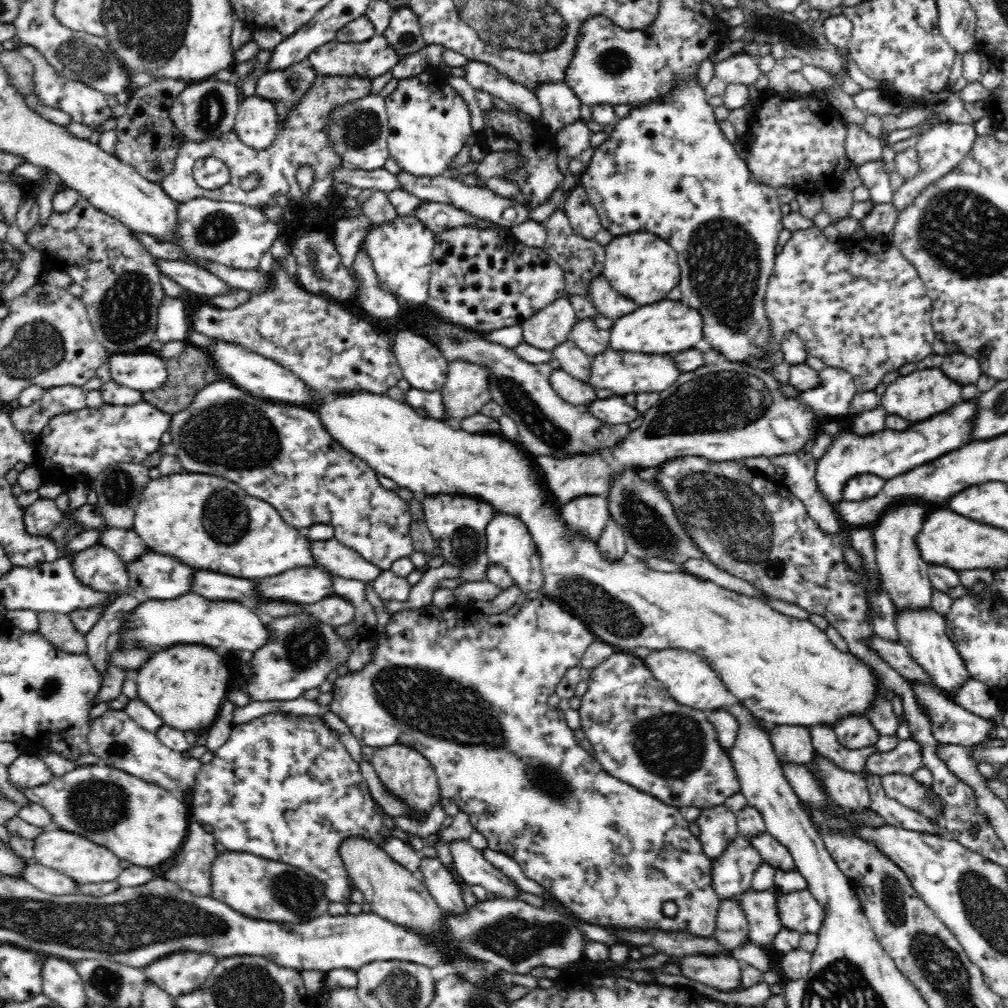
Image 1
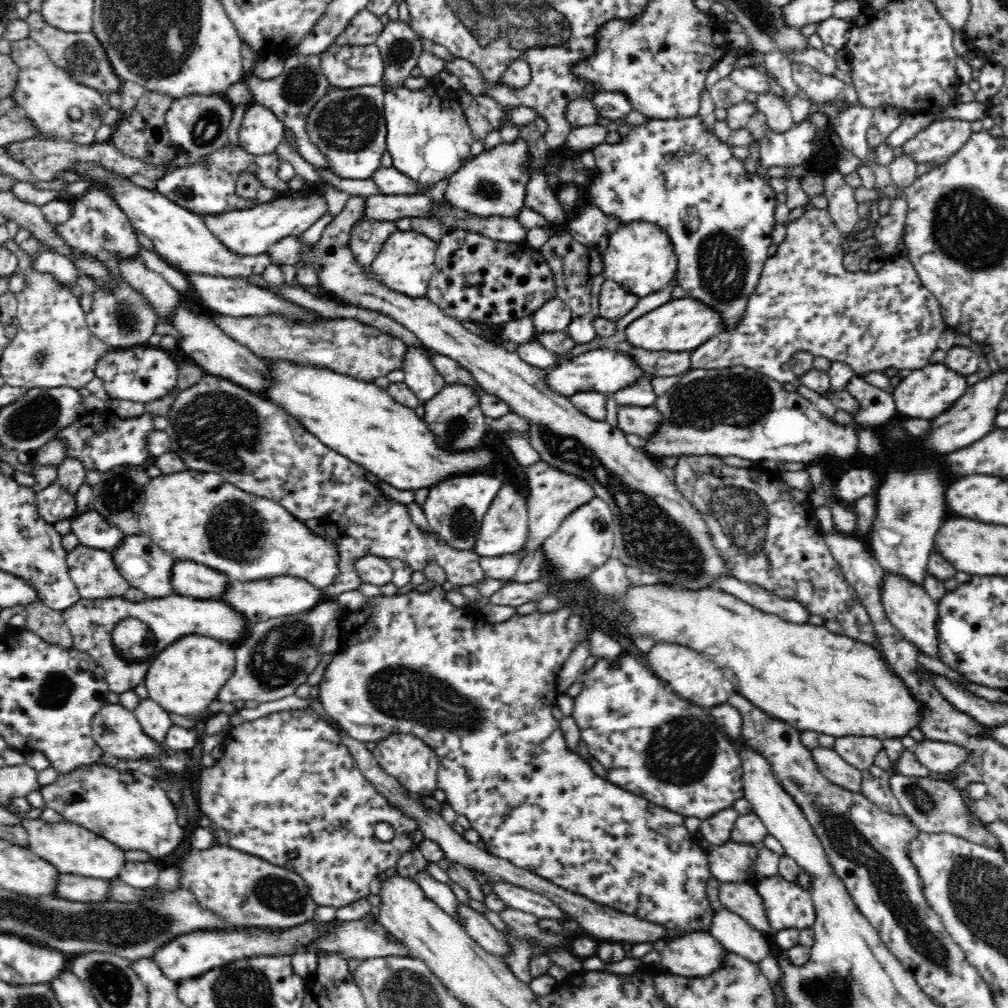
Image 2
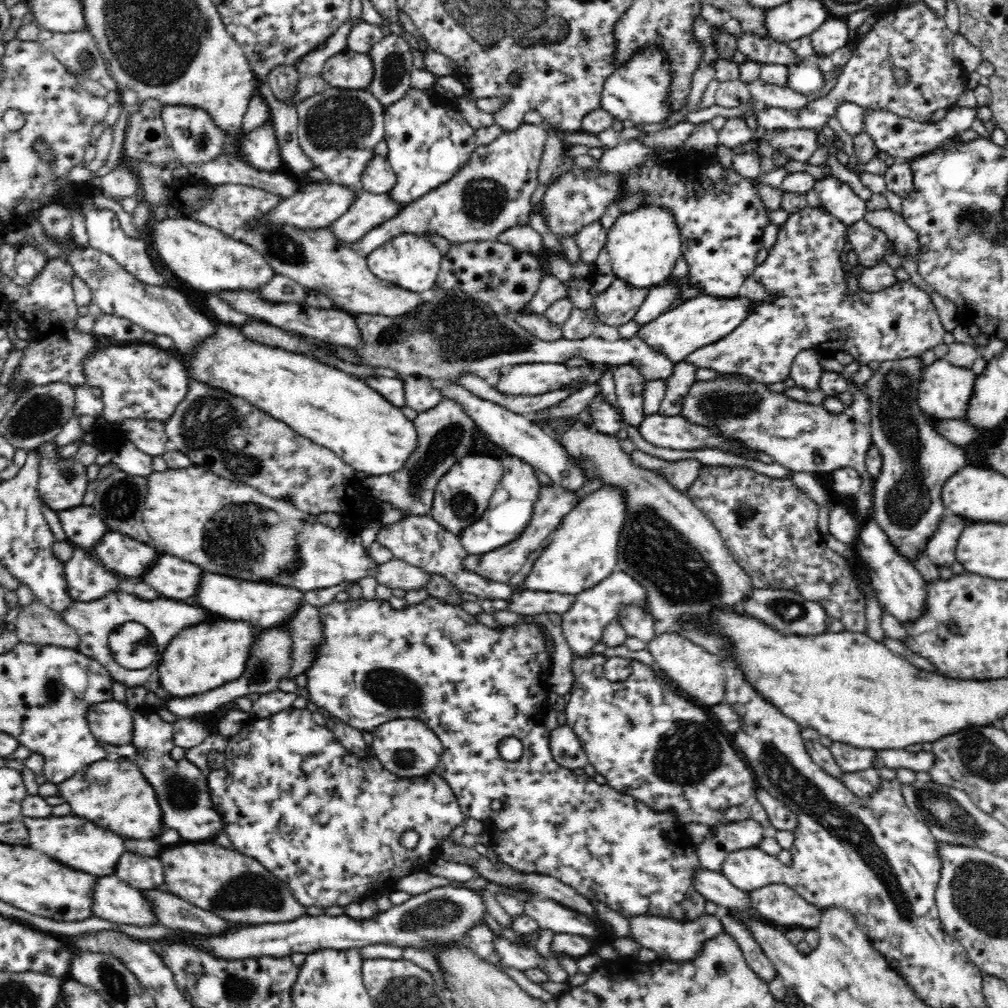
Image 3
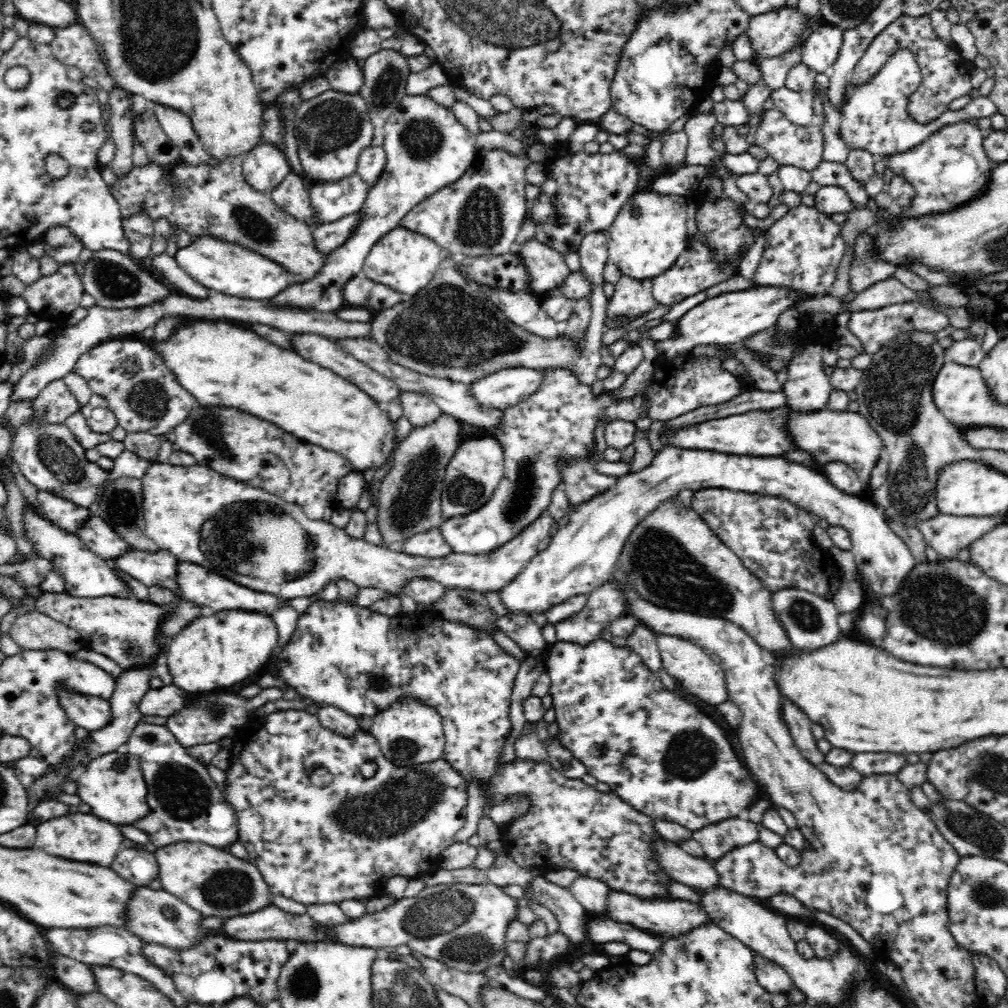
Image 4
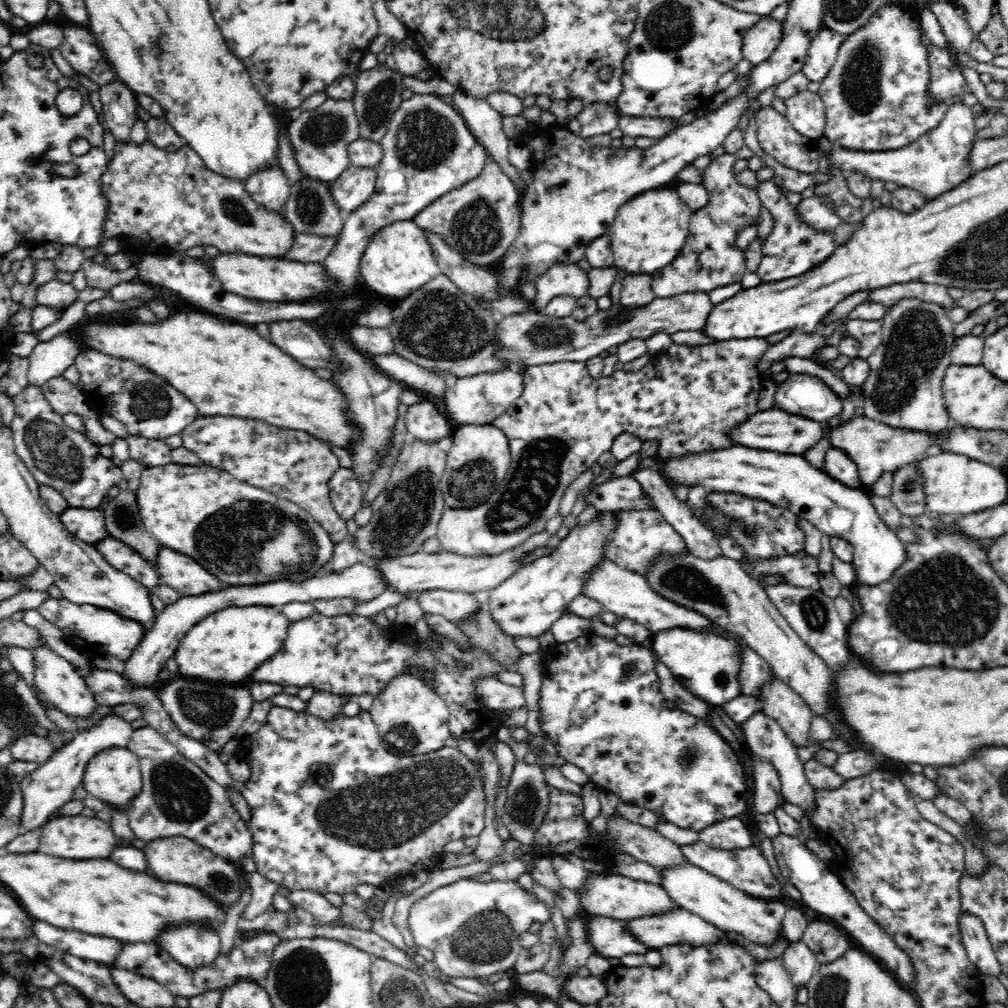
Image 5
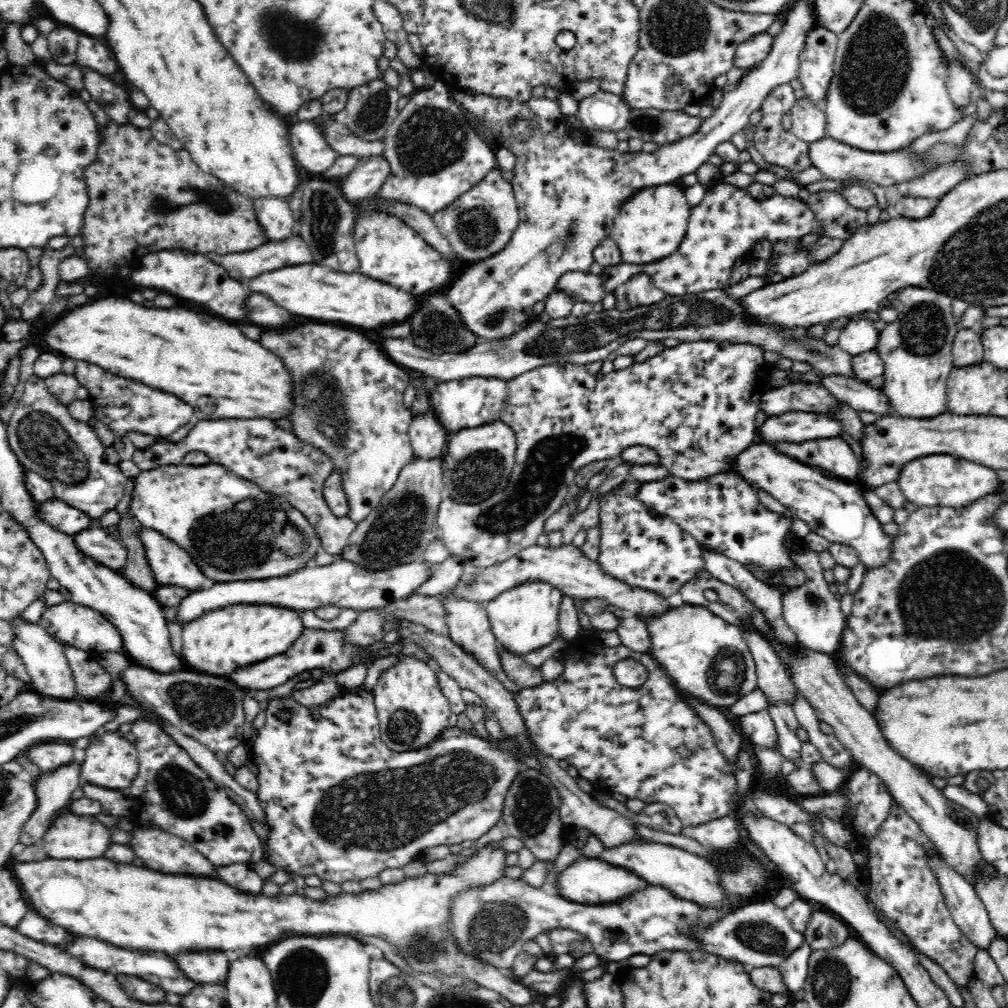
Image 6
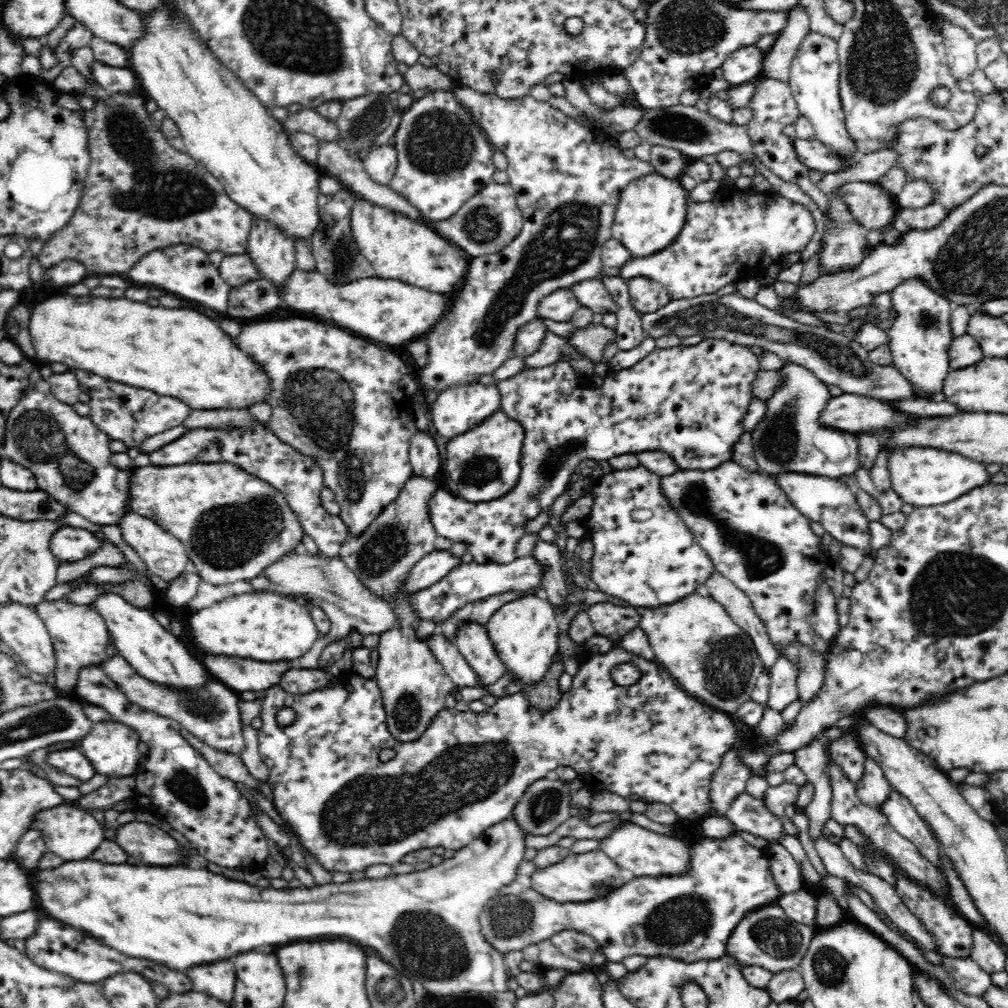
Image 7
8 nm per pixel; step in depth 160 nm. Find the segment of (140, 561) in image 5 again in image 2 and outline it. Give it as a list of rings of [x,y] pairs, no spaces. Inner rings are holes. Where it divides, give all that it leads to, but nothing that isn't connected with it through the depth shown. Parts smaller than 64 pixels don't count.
[[[176,562],[170,572],[170,588],[174,595],[192,598],[218,598],[226,586],[229,578],[212,568],[194,562]]]

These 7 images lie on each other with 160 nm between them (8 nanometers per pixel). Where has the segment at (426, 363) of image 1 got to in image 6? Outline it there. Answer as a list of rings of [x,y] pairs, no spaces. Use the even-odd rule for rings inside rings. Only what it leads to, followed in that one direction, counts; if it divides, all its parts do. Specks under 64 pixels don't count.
[[[432,409],[425,415],[413,417],[409,437],[416,460],[434,460],[444,456],[450,432],[436,419]]]

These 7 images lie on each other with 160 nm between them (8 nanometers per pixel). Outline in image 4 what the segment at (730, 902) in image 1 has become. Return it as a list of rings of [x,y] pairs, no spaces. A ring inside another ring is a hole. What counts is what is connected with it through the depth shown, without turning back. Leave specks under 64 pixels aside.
[[[761,955],[755,956],[755,975],[758,984],[771,994],[788,994],[795,988],[790,975],[778,964]]]

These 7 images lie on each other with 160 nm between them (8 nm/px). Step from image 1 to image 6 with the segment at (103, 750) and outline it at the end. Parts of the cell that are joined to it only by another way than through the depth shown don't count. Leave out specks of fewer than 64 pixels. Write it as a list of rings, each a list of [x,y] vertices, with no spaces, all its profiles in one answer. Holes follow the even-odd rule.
[[[21,614],[14,616],[12,620],[8,620],[8,623],[12,623],[12,627],[14,627],[14,638],[12,638],[11,646],[24,662],[26,671],[30,675],[30,686],[33,690],[52,699],[80,700],[80,697],[76,695],[76,684],[64,653],[64,647],[51,634],[48,634],[48,631],[42,628],[38,622],[27,621]]]

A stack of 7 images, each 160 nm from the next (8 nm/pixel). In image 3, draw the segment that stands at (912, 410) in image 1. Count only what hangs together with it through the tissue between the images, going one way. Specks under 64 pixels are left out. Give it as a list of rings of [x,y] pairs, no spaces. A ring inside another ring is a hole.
[[[945,358],[936,359],[923,374],[917,392],[920,408],[936,420],[964,419],[973,393],[976,374],[972,369],[958,367]]]

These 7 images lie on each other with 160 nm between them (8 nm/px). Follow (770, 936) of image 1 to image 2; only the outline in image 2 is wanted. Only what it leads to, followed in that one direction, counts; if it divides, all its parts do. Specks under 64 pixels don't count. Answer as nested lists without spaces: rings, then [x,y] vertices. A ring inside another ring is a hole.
[[[745,881],[720,882],[718,898],[723,908],[748,921],[760,933],[768,937],[773,934],[754,884]]]

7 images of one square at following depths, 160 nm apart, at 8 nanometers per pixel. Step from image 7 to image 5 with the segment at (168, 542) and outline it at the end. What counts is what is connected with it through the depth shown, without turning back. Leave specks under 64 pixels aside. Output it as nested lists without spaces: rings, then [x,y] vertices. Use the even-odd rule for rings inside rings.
[[[160,545],[154,565],[158,567],[161,584],[171,586],[181,596],[200,596],[204,592],[224,588],[224,584],[196,564],[196,560],[180,552],[172,552],[167,546]]]

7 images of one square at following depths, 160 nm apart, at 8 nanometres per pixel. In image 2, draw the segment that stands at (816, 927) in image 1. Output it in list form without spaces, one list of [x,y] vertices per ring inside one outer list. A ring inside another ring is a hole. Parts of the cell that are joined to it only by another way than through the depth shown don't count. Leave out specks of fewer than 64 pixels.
[[[780,874],[763,876],[754,884],[762,899],[772,932],[794,928],[798,932],[812,928],[815,923],[815,904],[811,894],[795,881],[786,880]]]

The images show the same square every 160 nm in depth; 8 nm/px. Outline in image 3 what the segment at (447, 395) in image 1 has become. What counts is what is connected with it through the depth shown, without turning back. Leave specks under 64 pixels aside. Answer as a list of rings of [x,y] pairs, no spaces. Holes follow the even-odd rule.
[[[444,398],[434,408],[418,413],[413,423],[418,442],[404,466],[392,474],[368,475],[361,481],[364,491],[400,510],[402,520],[409,516],[431,514],[438,482],[456,461],[471,452],[472,430],[475,427],[470,415],[464,413],[456,401]]]

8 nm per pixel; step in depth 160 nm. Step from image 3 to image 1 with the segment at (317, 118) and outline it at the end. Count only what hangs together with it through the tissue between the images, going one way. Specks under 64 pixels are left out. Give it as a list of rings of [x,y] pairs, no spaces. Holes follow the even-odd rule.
[[[371,93],[352,100],[336,104],[328,110],[326,116],[326,137],[334,153],[340,157],[341,162],[348,167],[364,170],[378,170],[391,157],[387,138],[389,137],[389,117],[385,107],[385,97],[380,93]]]

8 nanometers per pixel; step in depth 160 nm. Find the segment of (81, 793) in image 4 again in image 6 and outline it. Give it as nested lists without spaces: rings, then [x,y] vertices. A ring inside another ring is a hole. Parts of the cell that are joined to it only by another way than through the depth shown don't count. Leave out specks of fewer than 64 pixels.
[[[106,731],[94,734],[85,749],[85,759],[80,768],[79,779],[96,786],[122,791],[129,788],[139,771],[139,751],[134,742],[130,742],[120,732]]]

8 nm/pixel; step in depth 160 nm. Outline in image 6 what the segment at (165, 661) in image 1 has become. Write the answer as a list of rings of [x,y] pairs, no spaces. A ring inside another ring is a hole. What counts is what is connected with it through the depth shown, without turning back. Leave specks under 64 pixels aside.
[[[234,604],[210,610],[190,622],[182,622],[181,658],[189,670],[222,677],[236,668],[284,654],[305,629],[301,613],[270,604]]]

